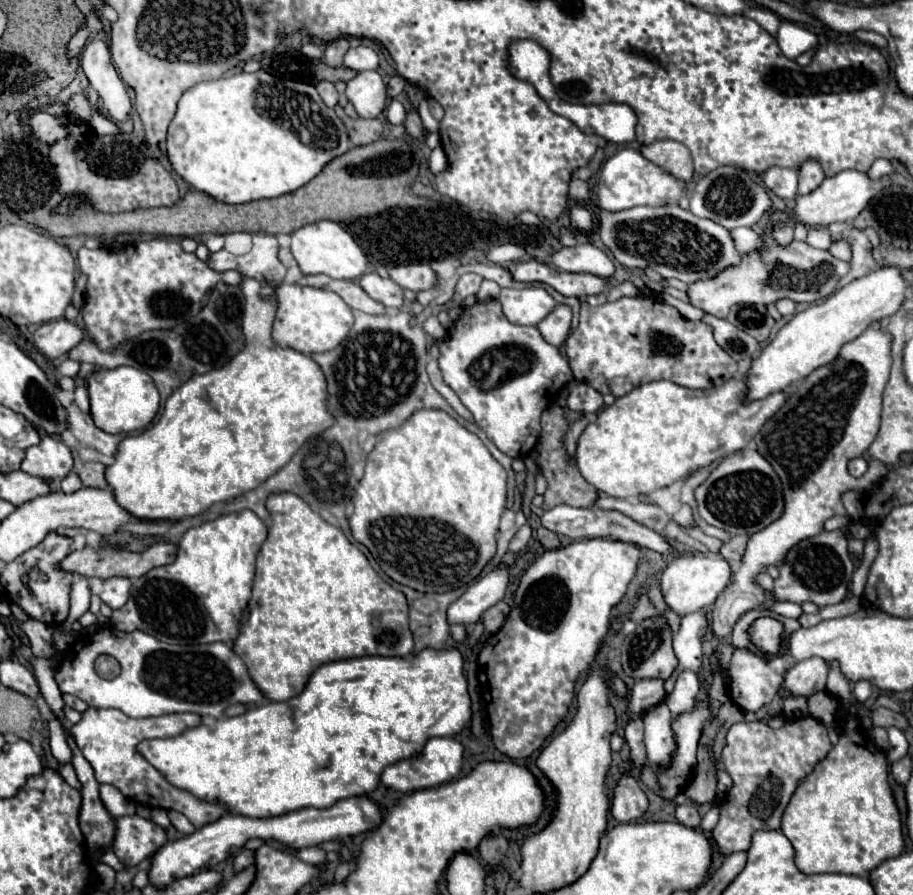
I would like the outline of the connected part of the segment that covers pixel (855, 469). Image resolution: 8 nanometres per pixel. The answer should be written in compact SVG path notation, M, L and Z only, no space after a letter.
M853 458L853 460L847 464L847 470L849 470L851 476L861 478L861 476L867 472L867 460L863 460L863 458Z

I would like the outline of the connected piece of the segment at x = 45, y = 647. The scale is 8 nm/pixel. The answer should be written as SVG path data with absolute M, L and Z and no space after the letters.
M25 620L21 622L21 630L27 634L29 642L31 642L31 650L35 656L55 656L55 650L53 650L53 632L47 624L43 622L37 622L37 620Z

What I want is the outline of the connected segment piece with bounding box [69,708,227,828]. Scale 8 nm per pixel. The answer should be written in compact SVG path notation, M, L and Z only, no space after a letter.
M87 708L81 714L81 720L69 728L69 734L73 736L77 748L85 756L85 760L95 770L95 778L99 784L111 784L117 790L121 790L123 796L127 796L133 802L141 802L147 808L163 808L163 810L177 810L185 814L195 828L201 828L209 822L215 822L221 818L227 808L223 804L209 804L193 794L179 790L171 786L141 754L137 754L135 746L147 738L169 738L177 736L187 728L199 726L201 718L197 714L165 714L157 718L129 718L121 710L97 710Z

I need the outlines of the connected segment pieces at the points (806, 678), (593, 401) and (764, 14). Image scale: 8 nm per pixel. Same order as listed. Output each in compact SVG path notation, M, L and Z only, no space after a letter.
M809 658L801 660L795 664L783 680L783 690L789 692L791 696L803 696L809 698L815 692L825 690L825 680L827 680L827 664L821 658Z
M573 380L567 388L569 388L567 406L571 410L577 410L577 412L597 412L599 408L603 408L603 396L597 390L593 390L591 386L577 384Z
M751 6L745 12L743 15L747 18L755 20L764 30L766 30L770 35L773 37L776 36L780 20L777 17L775 13L772 14L772 12L768 9L763 9L761 7L754 7Z

